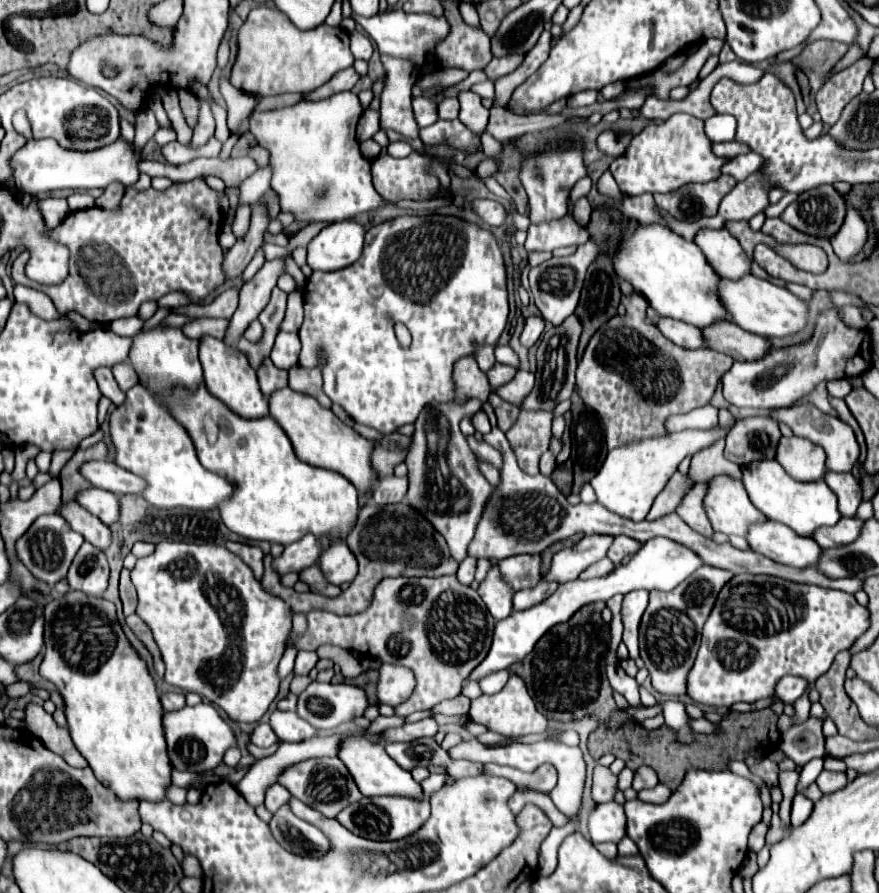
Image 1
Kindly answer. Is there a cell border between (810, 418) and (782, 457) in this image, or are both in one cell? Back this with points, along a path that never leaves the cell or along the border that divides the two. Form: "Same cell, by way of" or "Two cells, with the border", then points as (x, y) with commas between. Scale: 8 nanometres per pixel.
Two cells, with the border (794, 435), (806, 438), (813, 444), (824, 448), (827, 455), (826, 467), (828, 469)

